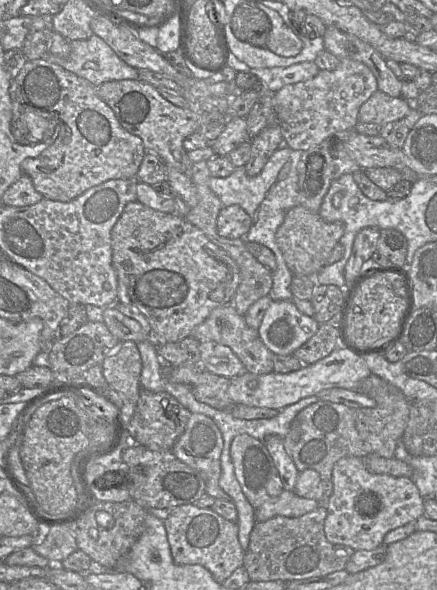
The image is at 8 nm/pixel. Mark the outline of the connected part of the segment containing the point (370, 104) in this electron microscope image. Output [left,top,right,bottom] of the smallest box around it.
[358,90,413,126]

